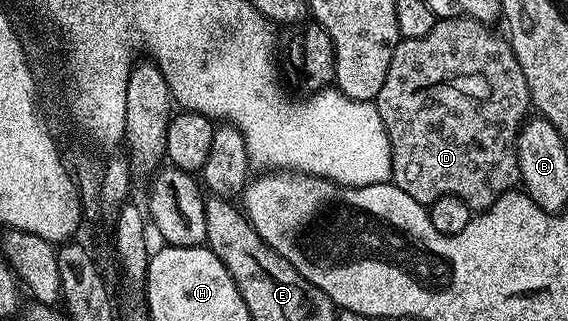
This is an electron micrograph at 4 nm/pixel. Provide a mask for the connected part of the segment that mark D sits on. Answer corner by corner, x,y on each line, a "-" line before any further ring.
450,16
437,19
434,30
430,34
422,34
422,38
401,39
400,45
394,50
394,58
390,58
390,70
386,70
386,82
382,82
382,90
378,90
375,98
376,109
384,123
384,129
390,142
392,155
391,183
401,188
410,198
414,198
421,206
433,204
443,196
457,196
472,208
473,213
479,214
489,208
504,192
511,192
521,183
519,172
519,154
517,140
522,131
522,125
532,108
532,95
526,84
526,74
518,64
511,44
503,35
500,36
489,25
469,16

